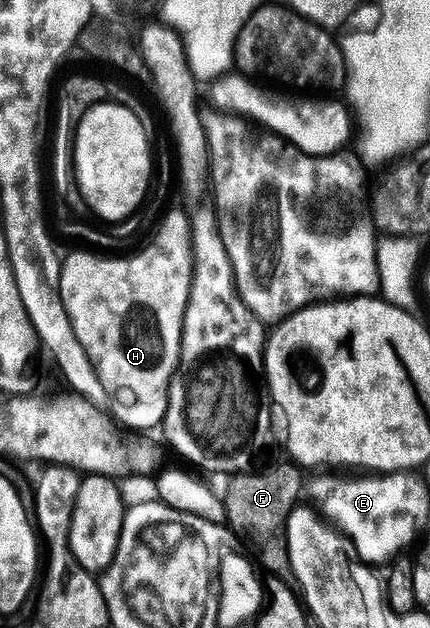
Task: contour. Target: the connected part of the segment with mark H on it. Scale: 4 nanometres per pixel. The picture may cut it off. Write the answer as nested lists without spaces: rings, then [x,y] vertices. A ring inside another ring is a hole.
[[[184,208],[170,209],[158,221],[158,230],[154,233],[154,241],[147,240],[146,251],[141,257],[133,260],[126,255],[120,257],[97,257],[94,253],[70,253],[61,258],[62,270],[60,271],[60,299],[64,299],[64,311],[68,313],[68,319],[72,323],[72,331],[76,331],[76,339],[80,339],[80,347],[84,349],[91,360],[92,367],[96,369],[96,375],[100,377],[104,391],[110,397],[109,410],[119,426],[127,425],[130,429],[154,429],[162,424],[166,414],[168,403],[167,390],[170,389],[170,378],[174,376],[178,368],[178,355],[182,346],[182,324],[184,323],[184,311],[190,294],[190,284],[194,274],[194,252],[192,251],[192,231],[190,230],[190,214]]]

